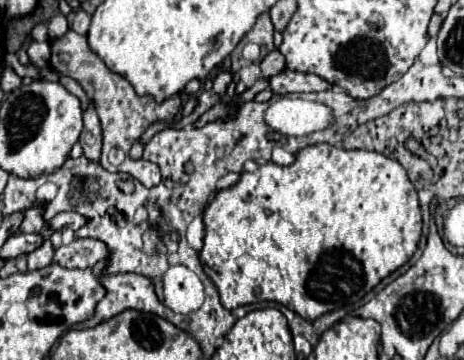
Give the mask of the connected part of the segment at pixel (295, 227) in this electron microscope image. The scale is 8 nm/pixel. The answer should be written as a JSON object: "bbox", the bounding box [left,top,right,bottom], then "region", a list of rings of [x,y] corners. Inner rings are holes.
{"bbox":[200,143,422,321],"region":[[[320,143],[320,145],[308,145],[300,149],[296,155],[296,163],[290,167],[280,167],[268,161],[260,165],[258,171],[254,173],[244,171],[240,181],[234,187],[218,191],[216,197],[208,203],[208,207],[204,209],[204,225],[206,225],[206,237],[204,237],[204,247],[200,251],[200,261],[208,267],[210,279],[216,285],[220,293],[220,301],[226,309],[236,309],[240,305],[258,303],[258,301],[276,301],[288,307],[290,311],[298,313],[302,319],[314,321],[328,311],[342,309],[346,303],[348,305],[358,303],[384,277],[388,277],[392,271],[402,267],[414,255],[418,247],[418,239],[422,233],[422,215],[420,215],[420,205],[418,205],[418,193],[414,185],[410,183],[406,169],[398,161],[388,159],[376,151],[346,151],[328,143]]]}

